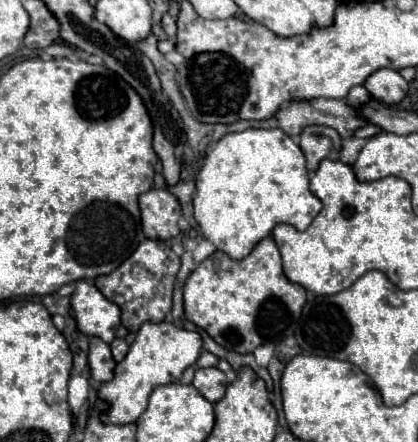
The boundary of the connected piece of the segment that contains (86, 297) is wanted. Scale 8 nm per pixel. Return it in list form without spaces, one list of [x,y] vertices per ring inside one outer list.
[[[77,281],[71,295],[71,307],[81,333],[97,335],[105,343],[115,339],[115,331],[121,325],[121,309],[113,305],[93,283]]]

